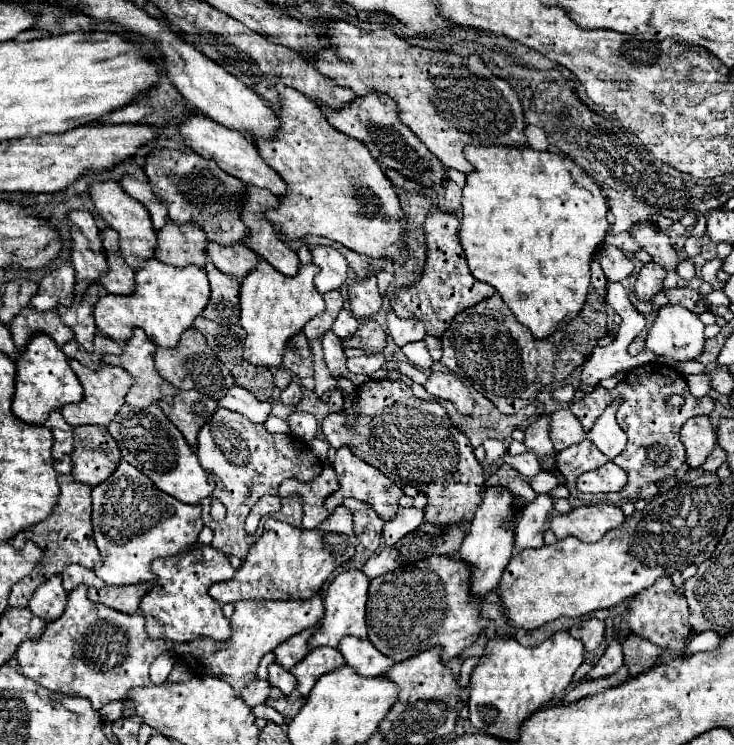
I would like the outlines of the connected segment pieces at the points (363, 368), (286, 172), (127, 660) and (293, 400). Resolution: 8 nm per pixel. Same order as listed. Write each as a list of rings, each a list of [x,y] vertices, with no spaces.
[[[369,354],[369,356],[359,356],[359,358],[349,358],[347,360],[347,368],[353,374],[363,374],[363,376],[371,376],[377,370],[383,370],[383,366],[387,364],[385,356],[381,354]]]
[[[277,80],[277,118],[279,118],[279,132],[275,138],[253,138],[255,148],[265,158],[265,162],[285,180],[287,194],[279,196],[277,208],[265,210],[265,218],[279,228],[287,238],[297,240],[307,234],[325,236],[329,240],[341,242],[349,250],[357,254],[365,254],[371,258],[387,256],[391,260],[403,262],[403,232],[405,232],[405,214],[401,210],[395,186],[383,174],[377,160],[371,152],[363,146],[363,142],[335,130],[325,114],[321,112],[315,102],[295,88],[287,88],[281,80]]]
[[[77,586],[69,594],[69,602],[65,606],[65,612],[49,622],[43,630],[43,634],[37,640],[27,640],[17,648],[17,660],[19,668],[25,676],[39,682],[43,688],[57,692],[57,694],[75,694],[91,700],[95,710],[101,706],[127,698],[127,692],[135,686],[147,686],[151,684],[149,668],[157,656],[167,652],[167,644],[163,640],[151,640],[145,632],[145,618],[143,614],[125,614],[119,610],[113,610],[105,604],[91,602],[87,598],[87,586]]]
[[[291,382],[291,384],[281,392],[279,398],[281,398],[283,404],[293,404],[293,406],[295,406],[295,404],[301,400],[301,386],[299,386],[297,382]]]

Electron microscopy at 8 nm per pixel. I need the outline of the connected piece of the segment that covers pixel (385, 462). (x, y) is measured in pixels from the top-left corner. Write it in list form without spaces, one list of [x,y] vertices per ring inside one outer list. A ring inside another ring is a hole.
[[[367,380],[367,382],[359,384],[355,392],[357,392],[355,406],[359,410],[355,426],[347,426],[345,412],[327,414],[321,422],[321,432],[323,432],[325,440],[333,448],[349,446],[357,458],[361,458],[367,464],[381,470],[399,488],[409,486],[409,484],[415,486],[429,498],[431,506],[439,506],[443,502],[443,524],[455,524],[461,520],[471,522],[475,508],[483,500],[481,496],[483,496],[485,474],[483,474],[483,466],[477,462],[477,458],[473,454],[469,438],[465,436],[465,432],[461,428],[457,428],[451,422],[447,410],[439,402],[431,404],[431,402],[419,400],[417,396],[413,396],[411,388],[405,382]]]

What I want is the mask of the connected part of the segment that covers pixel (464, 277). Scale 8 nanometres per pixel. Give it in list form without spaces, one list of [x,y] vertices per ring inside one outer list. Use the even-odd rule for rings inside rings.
[[[431,206],[423,228],[425,228],[425,244],[427,244],[425,268],[413,284],[403,286],[393,294],[391,308],[395,310],[395,314],[401,314],[401,318],[421,320],[427,328],[427,334],[441,338],[443,330],[449,326],[451,318],[459,310],[465,310],[467,306],[473,306],[475,302],[489,298],[495,292],[495,288],[471,276],[469,266],[463,258],[463,248],[459,246],[459,238],[455,238],[459,230],[459,218],[455,214],[441,212],[437,206]]]

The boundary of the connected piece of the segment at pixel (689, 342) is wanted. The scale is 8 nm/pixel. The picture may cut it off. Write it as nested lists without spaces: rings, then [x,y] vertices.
[[[667,304],[661,306],[657,310],[657,318],[653,322],[653,326],[647,332],[647,340],[645,340],[645,348],[651,350],[655,356],[665,356],[665,364],[673,366],[673,362],[677,360],[693,360],[701,354],[703,344],[705,344],[705,324],[699,320],[699,316],[683,306],[675,306],[675,304]]]

